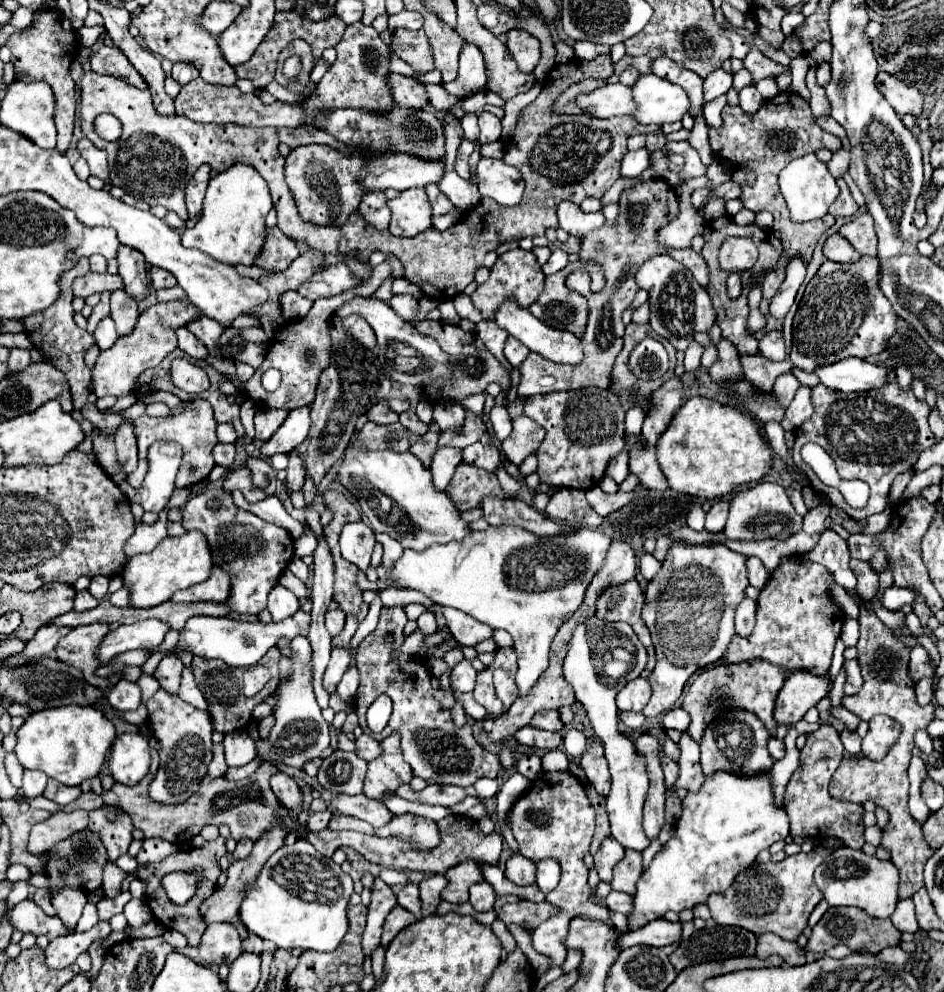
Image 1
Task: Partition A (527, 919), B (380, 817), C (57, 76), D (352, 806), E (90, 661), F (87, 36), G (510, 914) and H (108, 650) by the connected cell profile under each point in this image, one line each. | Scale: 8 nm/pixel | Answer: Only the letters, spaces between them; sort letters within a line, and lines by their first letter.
A G
B D
C
E
F
H

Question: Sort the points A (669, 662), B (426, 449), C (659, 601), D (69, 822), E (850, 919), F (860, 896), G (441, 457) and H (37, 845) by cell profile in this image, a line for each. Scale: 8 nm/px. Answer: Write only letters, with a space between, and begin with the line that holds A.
A C
B
D H
E
F
G

